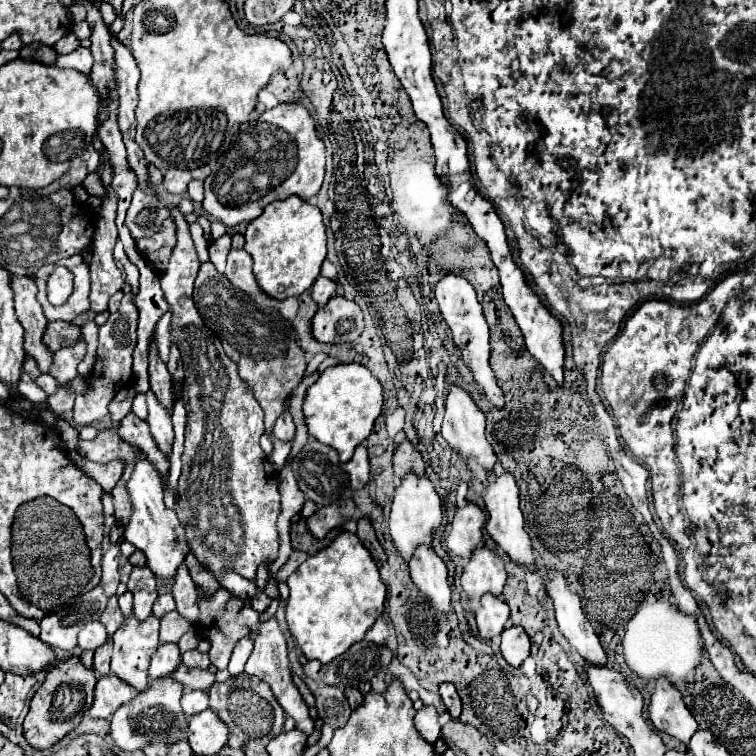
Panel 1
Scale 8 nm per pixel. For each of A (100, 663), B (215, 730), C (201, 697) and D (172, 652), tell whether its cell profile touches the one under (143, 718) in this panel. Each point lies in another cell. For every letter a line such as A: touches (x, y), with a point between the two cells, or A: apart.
A: apart
B: touches (187, 728)
C: touches (182, 707)
D: touches (160, 677)

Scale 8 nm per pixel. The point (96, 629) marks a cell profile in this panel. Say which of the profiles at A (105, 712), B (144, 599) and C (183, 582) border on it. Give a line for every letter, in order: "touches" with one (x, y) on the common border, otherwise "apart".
A: apart
B: apart
C: apart

